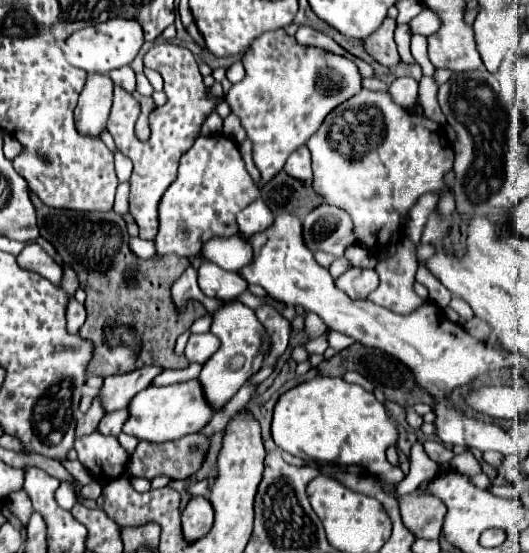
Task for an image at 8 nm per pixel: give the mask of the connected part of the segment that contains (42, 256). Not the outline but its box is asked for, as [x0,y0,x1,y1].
[17,242,63,286]

